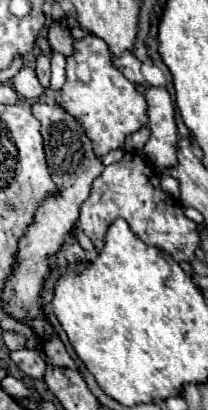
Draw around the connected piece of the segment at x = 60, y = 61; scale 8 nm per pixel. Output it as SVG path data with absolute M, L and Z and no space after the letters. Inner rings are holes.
M61 53L51 55L51 89L59 91L65 83L65 57Z

